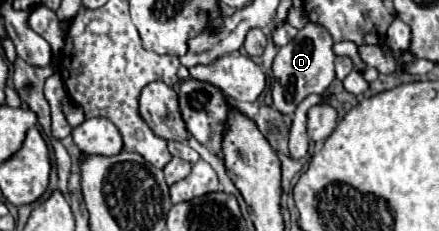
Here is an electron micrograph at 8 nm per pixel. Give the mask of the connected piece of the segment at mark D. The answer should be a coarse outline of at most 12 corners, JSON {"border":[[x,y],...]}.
{"border":[[307,23],[273,61],[273,105],[293,115],[335,79],[333,39]]}

